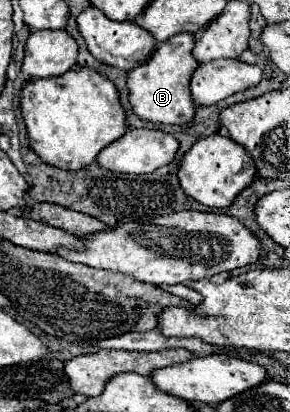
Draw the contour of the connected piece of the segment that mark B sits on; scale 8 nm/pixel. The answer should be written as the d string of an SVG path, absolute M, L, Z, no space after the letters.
M191 33L173 35L171 39L159 43L159 47L155 49L149 61L145 61L143 65L127 73L129 103L133 107L133 113L139 119L163 123L163 125L183 125L193 119L195 109L193 109L193 99L189 93L189 79L199 65L191 55L193 43L195 41Z

